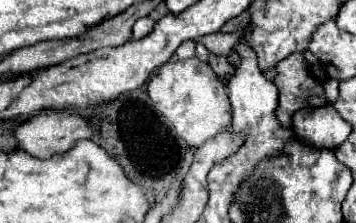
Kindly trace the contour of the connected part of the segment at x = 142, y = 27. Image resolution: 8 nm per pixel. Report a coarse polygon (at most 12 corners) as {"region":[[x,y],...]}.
{"region":[[149,16],[139,18],[133,26],[135,40],[145,38],[155,22]]}

